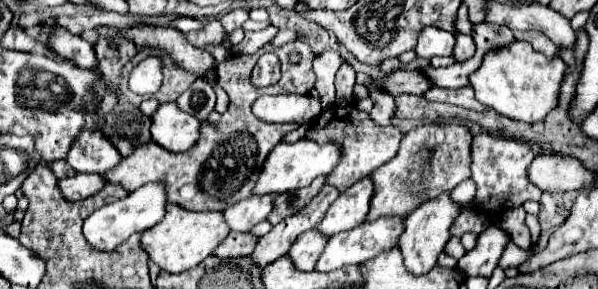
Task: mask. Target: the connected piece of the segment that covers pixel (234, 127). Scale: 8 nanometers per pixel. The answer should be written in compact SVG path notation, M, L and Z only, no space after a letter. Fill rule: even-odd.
M290 42L286 48L282 48L282 78L268 86L268 88L256 88L250 82L250 72L258 58L264 52L274 52L278 56L278 48L266 44L256 54L238 54L232 56L216 66L218 82L224 90L228 90L230 106L222 114L220 122L210 124L202 122L200 126L200 138L188 152L170 152L162 150L156 142L146 142L138 146L130 156L126 156L120 166L116 166L110 174L104 178L108 182L116 182L126 186L126 190L138 190L140 186L148 182L166 182L168 198L172 204L178 204L186 210L226 210L226 206L232 206L244 198L248 198L254 190L254 182L258 182L258 176L262 172L262 166L270 154L270 150L292 130L298 128L298 124L270 124L254 116L252 104L256 98L264 94L310 94L310 90L316 84L316 74L312 70L314 52L306 42ZM292 50L298 50L302 54L302 62L296 66L290 66L288 54Z

